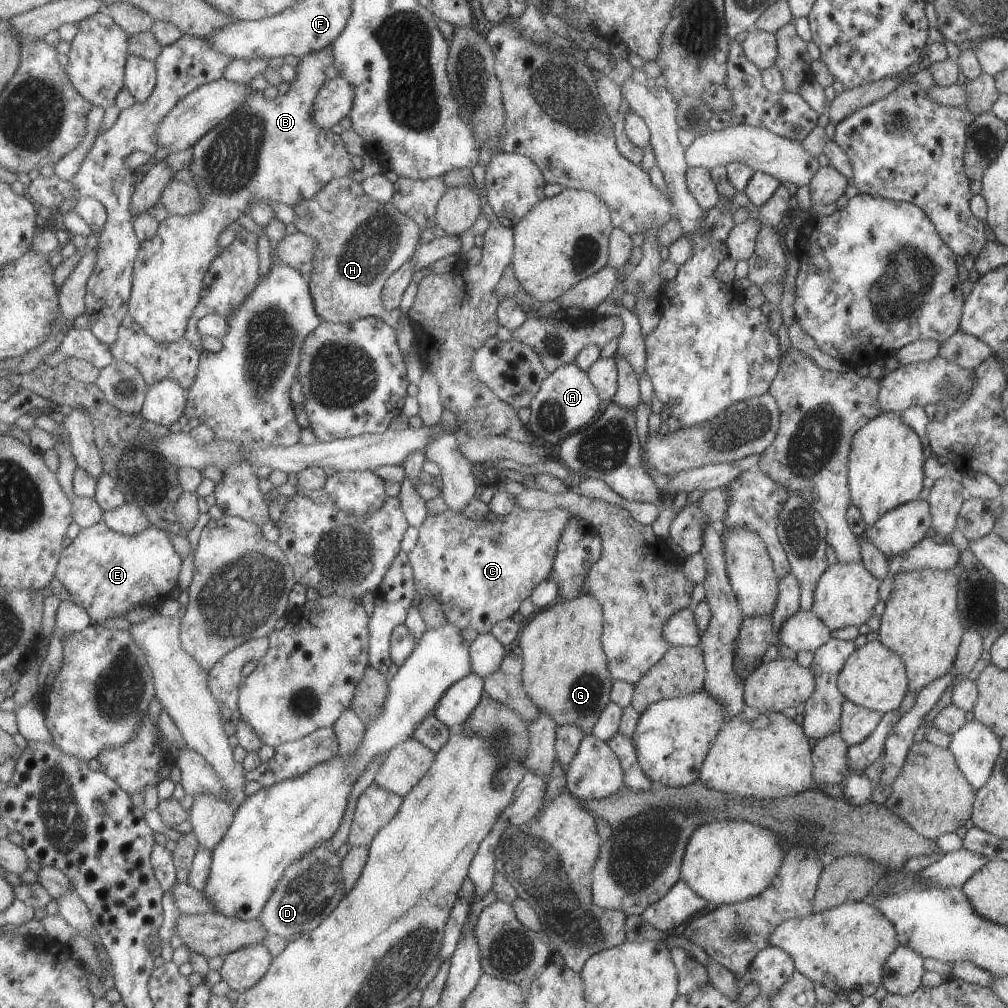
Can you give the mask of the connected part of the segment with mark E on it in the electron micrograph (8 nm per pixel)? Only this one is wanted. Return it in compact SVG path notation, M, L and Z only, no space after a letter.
M104 520L90 527L82 528L72 543L63 549L56 578L61 582L71 600L81 605L90 614L94 625L101 625L109 618L122 618L127 612L147 606L158 611L161 604L171 599L173 590L179 584L183 558L175 550L169 532L161 527L151 526L136 535L126 535L113 530Z

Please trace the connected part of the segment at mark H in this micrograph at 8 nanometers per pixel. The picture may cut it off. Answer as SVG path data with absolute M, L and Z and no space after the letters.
M351 177L333 179L312 199L293 207L296 228L316 240L318 249L309 277L316 311L329 323L349 324L367 317L385 319L396 330L403 314L387 310L382 292L387 281L411 260L423 232L395 203L380 203Z

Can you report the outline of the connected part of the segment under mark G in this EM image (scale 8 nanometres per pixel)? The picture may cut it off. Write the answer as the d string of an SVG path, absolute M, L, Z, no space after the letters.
M585 594L571 601L551 604L546 610L536 611L531 621L519 632L518 647L522 651L521 676L525 694L540 711L550 717L556 727L576 726L584 736L592 734L592 726L610 701L608 694L613 683L600 643L602 620L602 610L598 602Z

